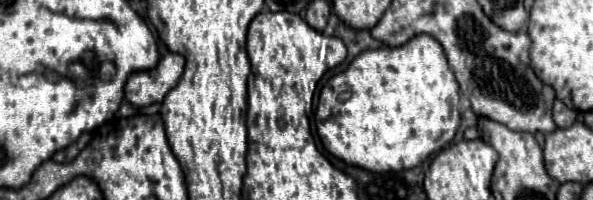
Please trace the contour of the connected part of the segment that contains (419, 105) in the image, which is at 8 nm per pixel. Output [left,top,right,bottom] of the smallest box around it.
[314,35,460,173]

